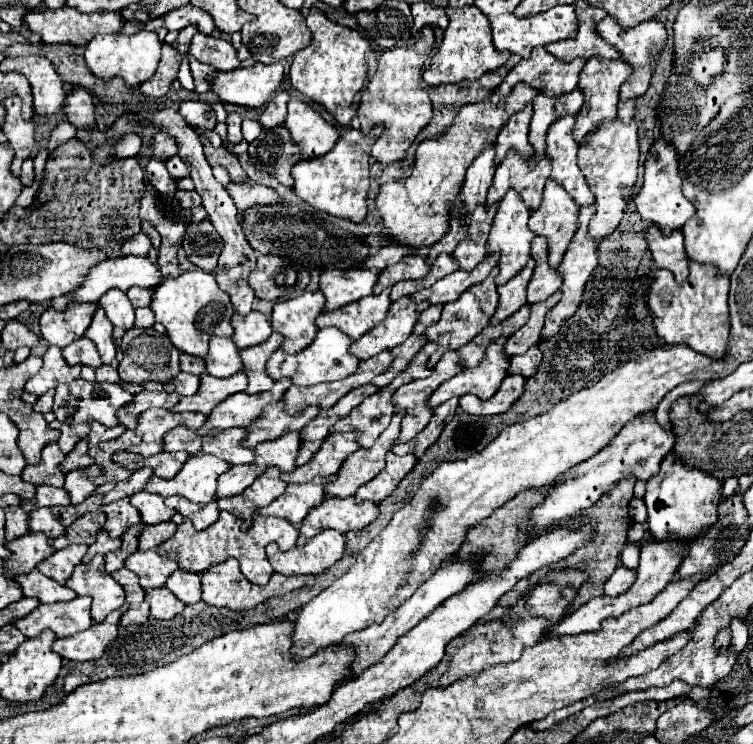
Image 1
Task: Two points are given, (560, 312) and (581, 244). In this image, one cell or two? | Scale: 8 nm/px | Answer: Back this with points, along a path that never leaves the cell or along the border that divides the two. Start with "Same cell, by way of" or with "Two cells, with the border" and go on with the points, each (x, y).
Same cell, by way of (575, 279)

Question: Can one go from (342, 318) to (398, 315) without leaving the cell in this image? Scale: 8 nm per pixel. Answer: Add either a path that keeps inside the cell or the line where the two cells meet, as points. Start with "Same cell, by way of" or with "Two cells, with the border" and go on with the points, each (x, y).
Two cells, with the border (354, 341), (359, 340), (363, 334), (375, 328), (377, 324), (380, 324), (385, 319), (392, 301)

